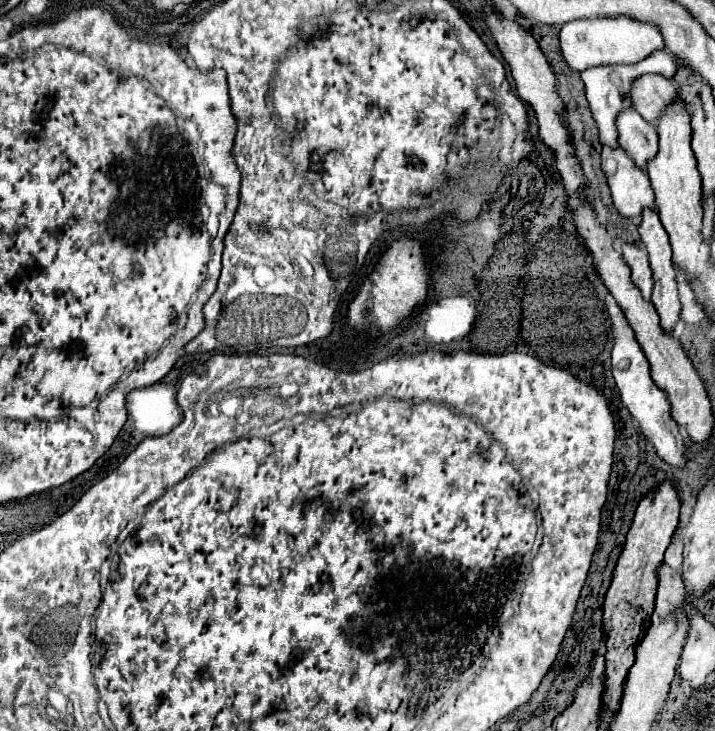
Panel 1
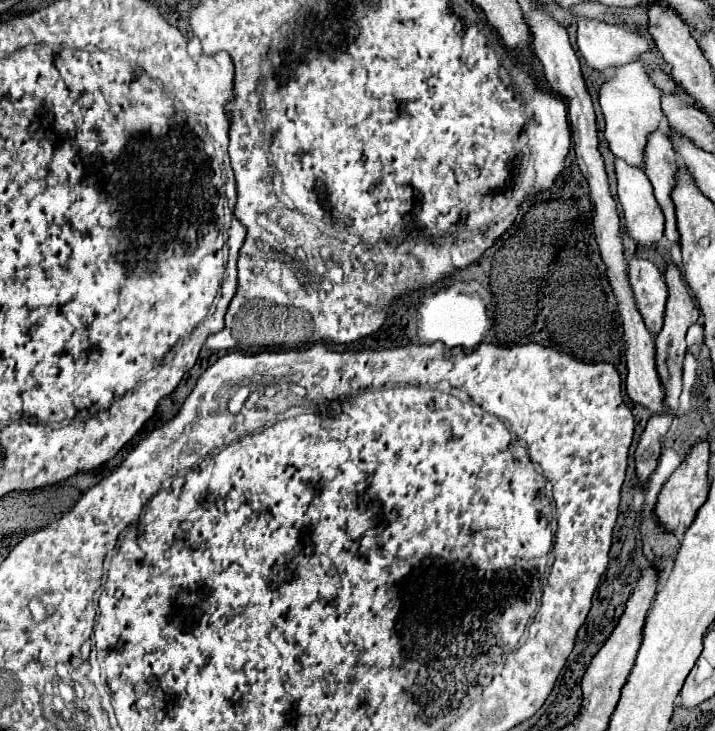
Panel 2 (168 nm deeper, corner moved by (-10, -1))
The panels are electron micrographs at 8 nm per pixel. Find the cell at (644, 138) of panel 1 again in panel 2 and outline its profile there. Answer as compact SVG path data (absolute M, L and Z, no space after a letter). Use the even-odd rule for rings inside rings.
M655 130L649 136L647 148L645 148L645 174L651 180L655 198L665 214L665 238L669 244L679 242L679 232L675 226L675 206L671 200L677 172L679 172L679 164L677 164L671 142L661 130Z

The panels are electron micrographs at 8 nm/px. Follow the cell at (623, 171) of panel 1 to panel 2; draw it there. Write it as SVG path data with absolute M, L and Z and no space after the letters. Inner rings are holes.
M625 160L615 162L617 182L619 182L619 202L625 216L627 234L641 246L653 246L663 238L663 212L653 196L653 188L643 170L629 166Z

